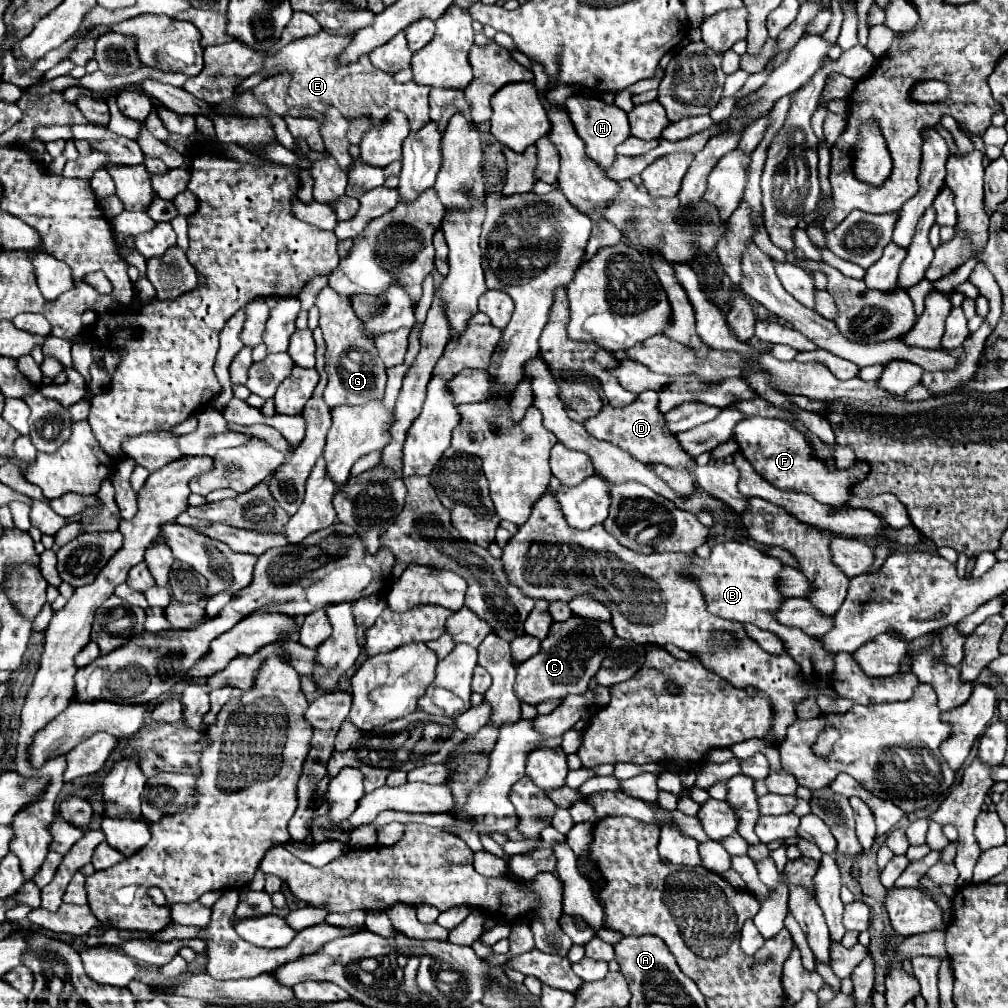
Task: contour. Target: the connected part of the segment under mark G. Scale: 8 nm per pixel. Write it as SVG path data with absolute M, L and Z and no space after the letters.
M324 286L316 296L316 306L320 310L320 328L326 340L326 372L328 386L324 388L324 402L332 408L336 406L360 406L370 400L384 398L386 370L384 362L376 354L372 338L364 338L360 330L360 320L356 318L350 300L340 296L330 286Z

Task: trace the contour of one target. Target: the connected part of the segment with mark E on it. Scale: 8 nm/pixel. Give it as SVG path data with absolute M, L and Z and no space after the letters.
M314 34L296 42L290 42L274 56L264 58L262 72L266 78L276 74L290 74L290 84L286 90L286 104L288 106L306 106L320 114L324 114L330 106L338 108L338 112L350 122L348 140L350 144L358 146L362 136L372 128L378 126L390 110L400 110L406 114L410 122L410 130L416 132L424 124L430 122L430 108L428 108L428 86L416 86L414 82L396 84L390 74L376 70L368 56L360 58L360 62L352 66L336 66L336 58L348 46L352 38L336 38L330 34Z

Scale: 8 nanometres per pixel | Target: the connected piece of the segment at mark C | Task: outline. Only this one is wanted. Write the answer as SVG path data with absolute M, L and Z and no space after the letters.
M576 616L568 622L554 622L548 638L542 640L542 644L540 644L540 652L518 666L518 676L516 676L516 684L514 684L514 692L516 692L518 700L536 706L536 704L552 700L552 698L566 698L570 694L584 694L588 690L590 678L596 674L596 670L600 668L600 662L604 660L604 650L596 640L604 638L604 646L606 646L606 642L610 642L612 636L614 636L612 626L604 624L604 622L602 624L590 624L588 628L578 628Z

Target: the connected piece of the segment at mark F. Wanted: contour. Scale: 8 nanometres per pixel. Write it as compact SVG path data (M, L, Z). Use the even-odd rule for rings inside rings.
M748 416L744 422L736 424L734 440L740 444L744 458L762 478L772 482L772 486L780 490L810 494L812 498L816 498L816 502L836 506L836 510L842 510L848 504L852 496L852 486L864 482L870 472L870 466L864 460L856 460L856 464L848 470L840 470L836 466L830 468L828 464L820 462L808 438L804 438L804 434L786 420Z

